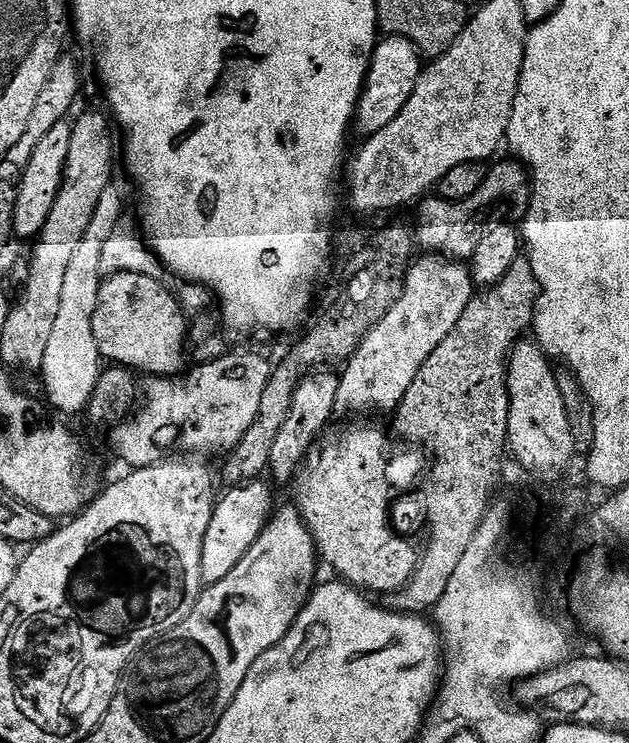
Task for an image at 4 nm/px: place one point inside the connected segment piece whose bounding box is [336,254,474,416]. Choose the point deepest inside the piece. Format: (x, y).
(437, 288)

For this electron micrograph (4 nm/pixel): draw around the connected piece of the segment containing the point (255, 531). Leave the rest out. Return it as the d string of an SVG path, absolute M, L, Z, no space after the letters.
M262 480L235 485L217 501L213 508L210 526L206 530L202 548L202 576L205 585L217 584L238 564L257 541L265 524L271 519L272 492Z

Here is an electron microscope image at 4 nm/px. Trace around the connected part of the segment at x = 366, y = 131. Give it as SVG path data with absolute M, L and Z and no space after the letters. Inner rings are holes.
M385 35L377 43L368 67L364 93L360 95L360 104L356 107L355 131L360 131L361 137L367 138L390 126L390 122L398 118L402 106L406 106L410 94L414 94L414 86L418 86L421 71L422 57L419 50L406 38Z

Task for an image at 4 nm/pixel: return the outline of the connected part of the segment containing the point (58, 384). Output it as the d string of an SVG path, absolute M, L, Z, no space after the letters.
M109 184L102 194L98 210L94 210L94 218L90 226L86 226L86 234L82 234L82 242L78 242L74 249L64 275L58 319L54 321L50 333L50 343L46 346L46 358L42 369L44 388L48 391L47 403L53 409L56 407L57 413L83 413L92 401L92 395L100 381L102 357L98 350L98 342L94 342L94 310L98 310L98 290L102 279L102 246L106 246L106 238L110 238L110 234L118 230L119 224L116 223L124 212L124 192L118 184Z

